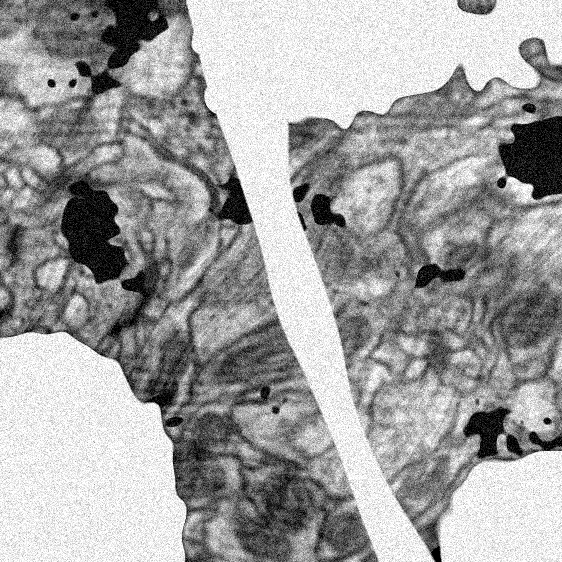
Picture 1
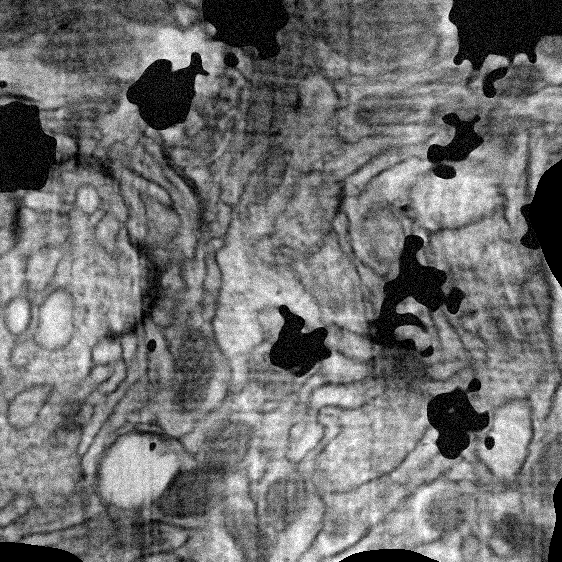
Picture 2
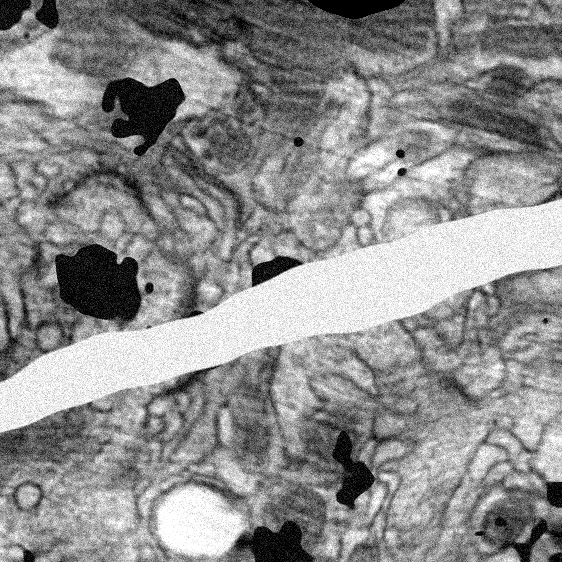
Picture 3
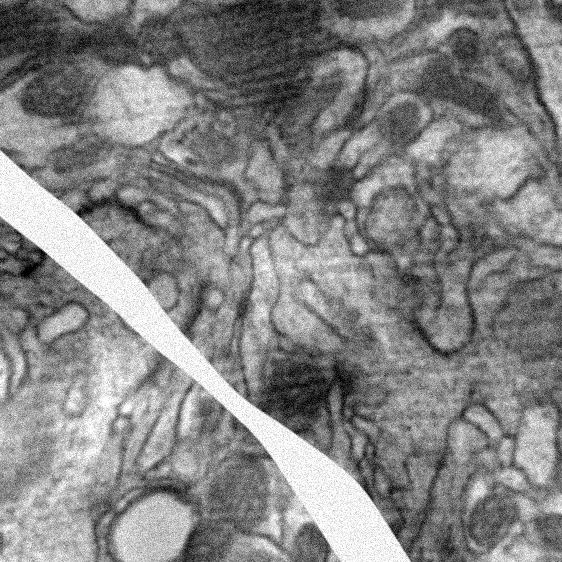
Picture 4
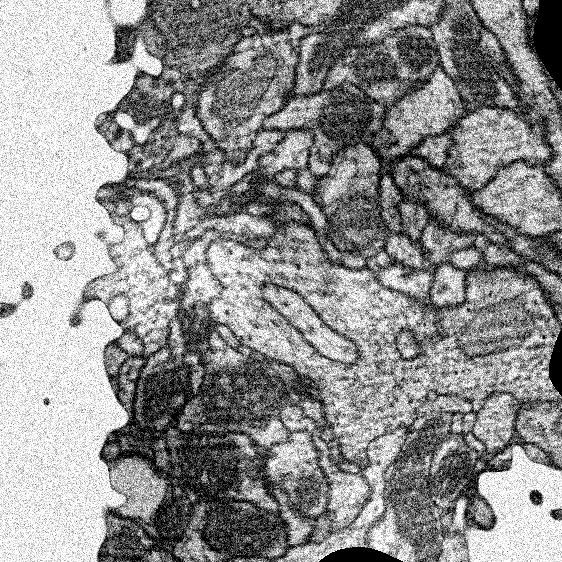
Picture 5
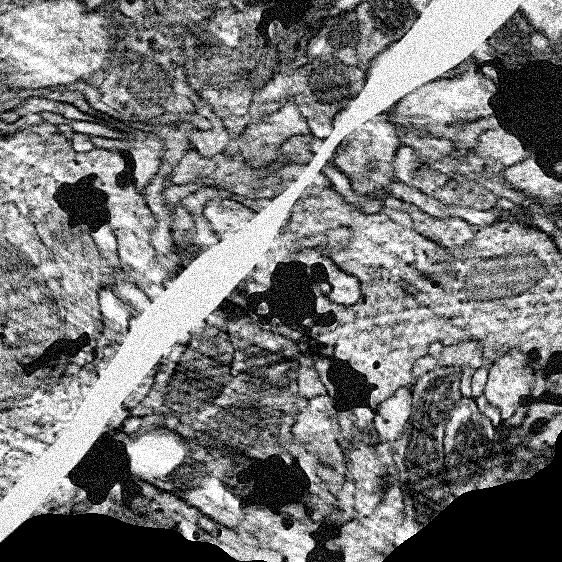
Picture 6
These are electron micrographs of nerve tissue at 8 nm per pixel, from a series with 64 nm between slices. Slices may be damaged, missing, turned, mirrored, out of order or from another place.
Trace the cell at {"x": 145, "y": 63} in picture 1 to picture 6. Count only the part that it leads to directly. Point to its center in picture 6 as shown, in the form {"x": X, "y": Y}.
{"x": 46, "y": 46}

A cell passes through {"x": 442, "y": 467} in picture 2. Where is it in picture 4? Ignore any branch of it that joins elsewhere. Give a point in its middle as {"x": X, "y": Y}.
{"x": 489, "y": 458}

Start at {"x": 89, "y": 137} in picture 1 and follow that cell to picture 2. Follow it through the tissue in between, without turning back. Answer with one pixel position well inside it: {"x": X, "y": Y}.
{"x": 59, "y": 122}

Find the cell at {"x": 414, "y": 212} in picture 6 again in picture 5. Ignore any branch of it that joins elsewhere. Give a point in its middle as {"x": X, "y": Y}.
{"x": 447, "y": 288}

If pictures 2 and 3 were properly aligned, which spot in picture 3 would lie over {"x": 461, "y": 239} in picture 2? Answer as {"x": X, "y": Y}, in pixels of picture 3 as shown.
{"x": 533, "y": 285}

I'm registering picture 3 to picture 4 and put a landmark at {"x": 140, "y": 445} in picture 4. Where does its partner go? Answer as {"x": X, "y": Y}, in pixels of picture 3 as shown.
{"x": 178, "y": 440}

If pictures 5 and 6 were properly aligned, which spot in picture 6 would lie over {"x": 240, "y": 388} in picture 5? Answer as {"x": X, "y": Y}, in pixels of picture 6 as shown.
{"x": 272, "y": 365}

